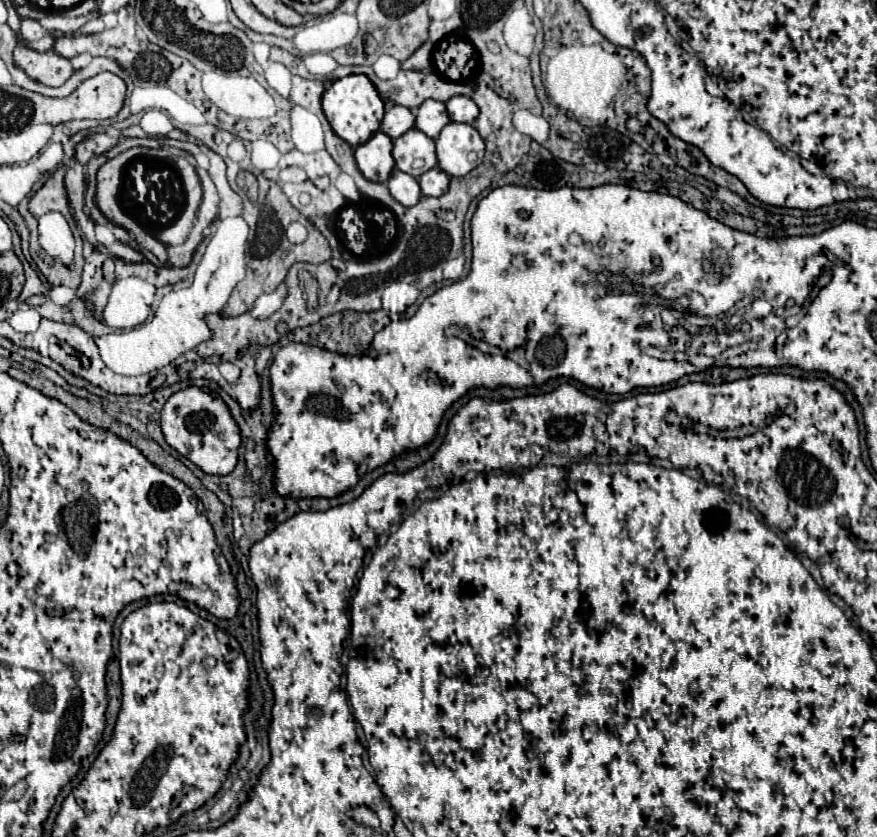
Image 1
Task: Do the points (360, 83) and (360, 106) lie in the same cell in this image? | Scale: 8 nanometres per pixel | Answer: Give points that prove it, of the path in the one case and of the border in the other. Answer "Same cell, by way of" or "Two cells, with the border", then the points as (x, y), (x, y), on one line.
Same cell, by way of (360, 97)

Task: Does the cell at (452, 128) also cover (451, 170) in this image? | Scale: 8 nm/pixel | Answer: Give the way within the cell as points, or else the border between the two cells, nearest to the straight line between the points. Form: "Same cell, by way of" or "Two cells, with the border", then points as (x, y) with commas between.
Same cell, by way of (448, 149)

